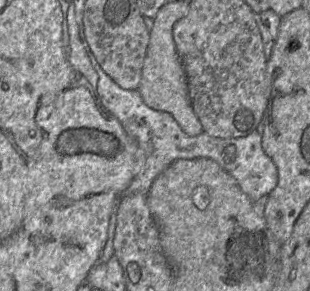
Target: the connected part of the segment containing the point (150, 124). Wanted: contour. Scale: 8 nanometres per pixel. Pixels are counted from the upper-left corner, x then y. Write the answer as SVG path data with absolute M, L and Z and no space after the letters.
M106 73L99 78L100 89L105 98L103 106L122 124L129 136L137 143L137 173L125 190L124 196L132 194L148 195L154 180L178 159L210 158L217 162L238 183L240 189L255 202L274 189L278 181L278 170L272 159L263 151L261 136L264 129L262 119L256 130L244 137L219 138L204 131L197 136L188 136L174 117L166 112L150 108L145 104L138 90L124 90Z

